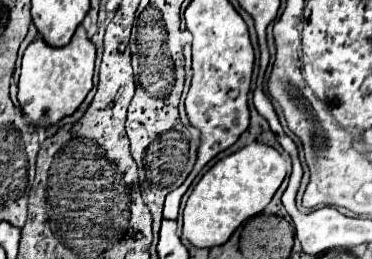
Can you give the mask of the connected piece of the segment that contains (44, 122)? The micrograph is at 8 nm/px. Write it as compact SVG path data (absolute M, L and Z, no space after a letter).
M80 25L66 47L48 47L42 39L28 45L22 57L22 71L18 81L18 107L30 127L58 125L60 119L72 115L92 89L94 77L94 43L86 37Z

